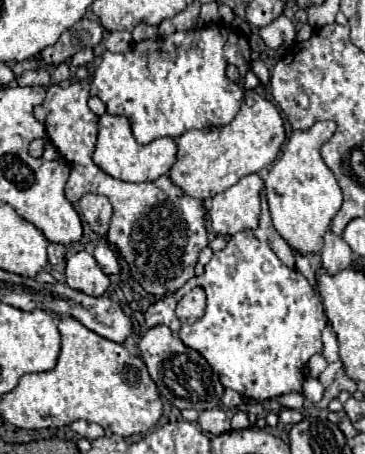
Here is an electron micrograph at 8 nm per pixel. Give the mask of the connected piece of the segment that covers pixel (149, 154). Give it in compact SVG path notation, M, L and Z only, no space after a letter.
M104 113L98 117L98 139L96 139L92 159L104 173L108 173L114 179L130 181L130 183L150 183L150 181L158 179L160 175L166 175L170 171L170 167L174 165L176 141L172 137L162 137L148 145L138 145L130 131L128 119L112 117L112 115Z

